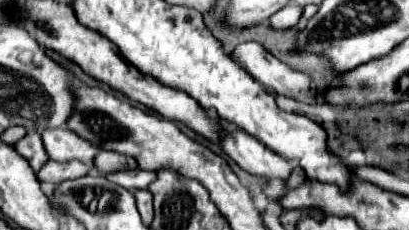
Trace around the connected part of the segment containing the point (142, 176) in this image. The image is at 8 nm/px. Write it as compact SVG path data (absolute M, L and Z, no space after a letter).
M135 168L135 170L121 170L117 174L109 174L107 178L117 182L119 186L127 186L129 190L139 190L139 188L149 188L149 184L157 180L157 174Z

